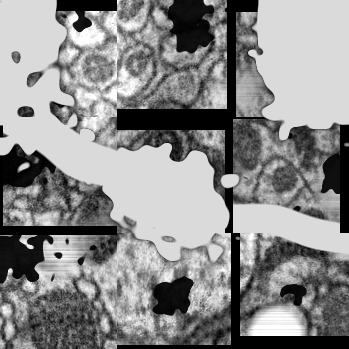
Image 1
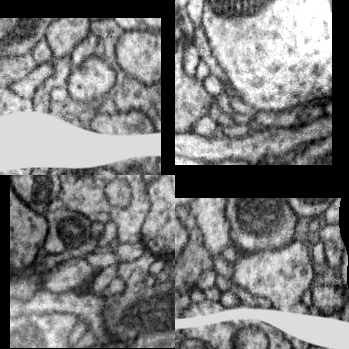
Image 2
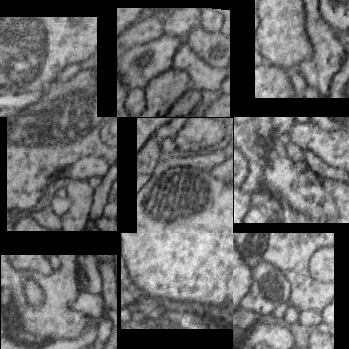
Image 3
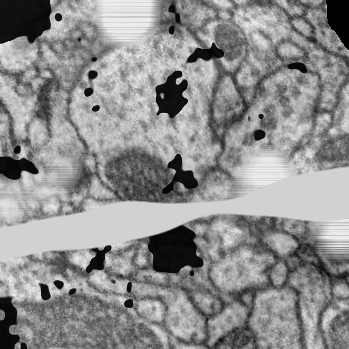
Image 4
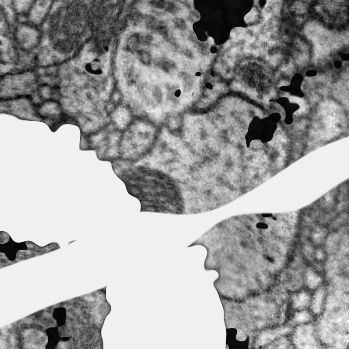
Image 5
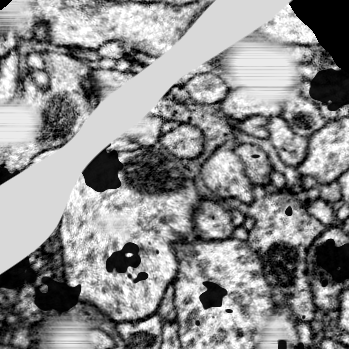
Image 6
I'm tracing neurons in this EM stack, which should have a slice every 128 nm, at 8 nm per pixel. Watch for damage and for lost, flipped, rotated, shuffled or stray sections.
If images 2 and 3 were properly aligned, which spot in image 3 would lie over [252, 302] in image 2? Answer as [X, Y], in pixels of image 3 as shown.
[327, 171]

